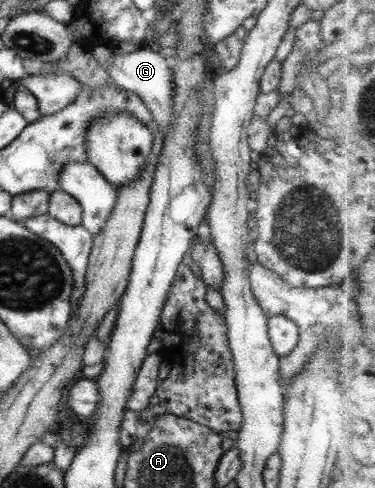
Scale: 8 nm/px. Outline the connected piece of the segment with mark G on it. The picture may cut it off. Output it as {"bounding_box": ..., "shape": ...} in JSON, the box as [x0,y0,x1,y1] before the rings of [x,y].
{"bounding_box":[103,45,174,136],"shape":[[[145,45],[127,54],[117,55],[111,51],[110,63],[103,69],[110,76],[112,84],[135,93],[145,103],[152,116],[151,124],[157,124],[163,136],[170,129],[170,96],[174,87],[169,61],[160,56],[155,47]]]}

